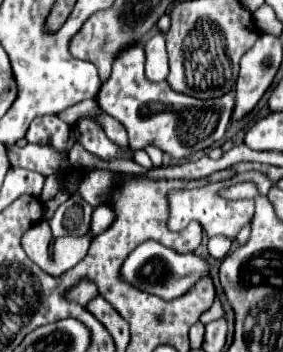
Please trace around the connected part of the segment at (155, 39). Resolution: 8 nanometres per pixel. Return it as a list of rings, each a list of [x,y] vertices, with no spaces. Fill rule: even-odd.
[[[156,31],[144,43],[144,53],[146,53],[146,77],[150,81],[164,81],[169,73],[169,64],[162,33]]]

